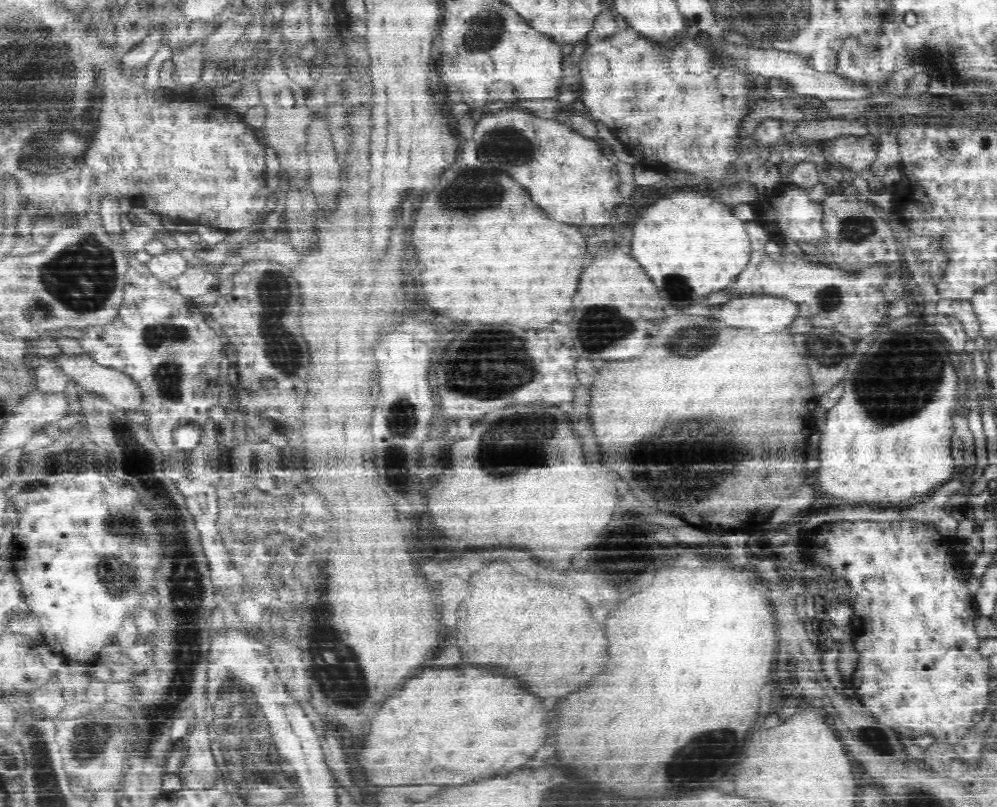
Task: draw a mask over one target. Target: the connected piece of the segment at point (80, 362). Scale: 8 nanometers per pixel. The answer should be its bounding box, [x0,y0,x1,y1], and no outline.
[56,356,145,411]

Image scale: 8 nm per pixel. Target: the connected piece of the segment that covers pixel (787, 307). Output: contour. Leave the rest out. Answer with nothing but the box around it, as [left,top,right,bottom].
[714,294,800,330]

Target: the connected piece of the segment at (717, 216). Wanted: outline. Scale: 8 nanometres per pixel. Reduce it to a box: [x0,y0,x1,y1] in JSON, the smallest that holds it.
[632,190,752,308]

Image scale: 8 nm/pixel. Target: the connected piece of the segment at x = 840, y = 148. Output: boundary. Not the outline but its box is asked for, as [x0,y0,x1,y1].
[824,136,876,174]

